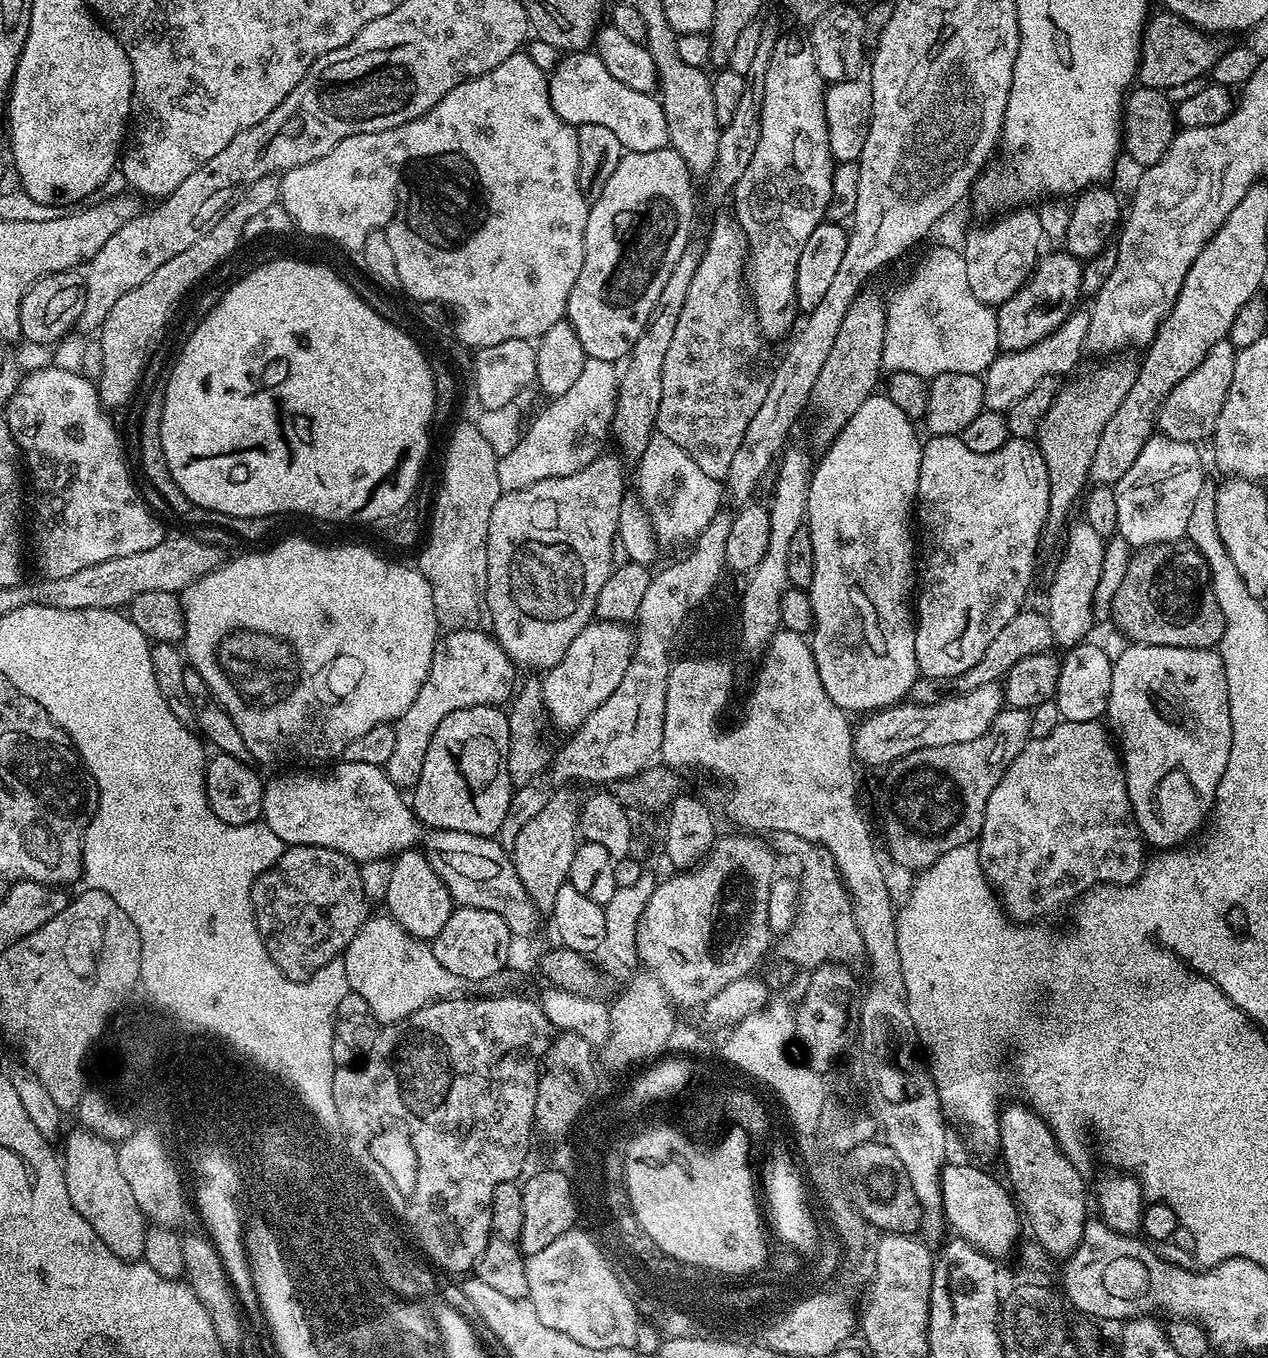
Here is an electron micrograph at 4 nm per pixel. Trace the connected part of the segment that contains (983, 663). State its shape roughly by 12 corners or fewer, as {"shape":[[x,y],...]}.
{"shape":[[1022,610],[982,658],[949,680],[917,678],[911,703],[978,690],[1054,641],[1043,611]]}

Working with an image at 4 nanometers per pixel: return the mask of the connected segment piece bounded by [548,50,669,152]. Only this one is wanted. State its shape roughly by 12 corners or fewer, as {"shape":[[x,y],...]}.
{"shape":[[595,51],[548,76],[566,123],[607,126],[627,151],[669,147],[651,92],[618,82]]}

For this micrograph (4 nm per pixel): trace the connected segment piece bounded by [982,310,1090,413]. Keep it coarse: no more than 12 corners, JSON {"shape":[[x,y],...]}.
{"shape":[[1090,311],[1001,351],[983,373],[984,407],[1007,413],[1086,352]]}

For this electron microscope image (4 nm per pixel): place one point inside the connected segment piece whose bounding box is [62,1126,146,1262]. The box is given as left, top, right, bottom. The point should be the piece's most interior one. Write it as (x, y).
(100, 1193)

